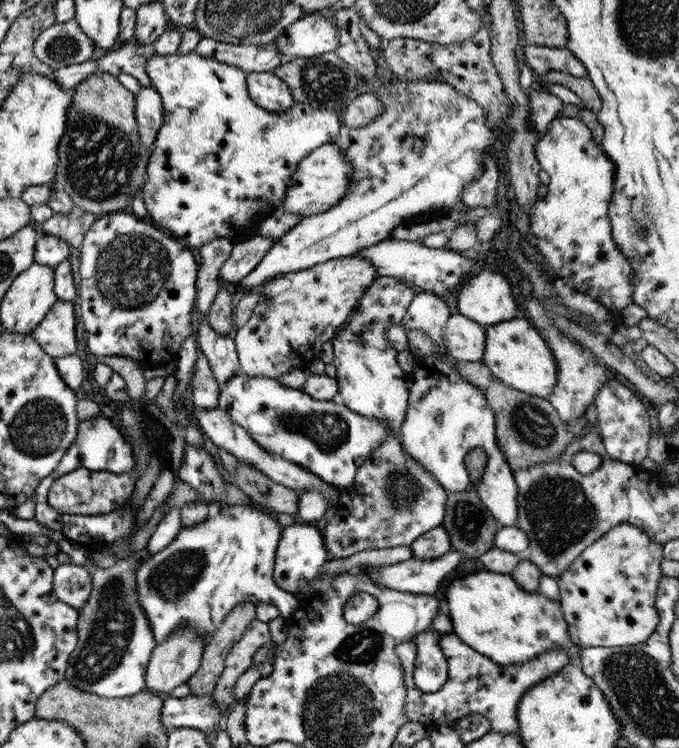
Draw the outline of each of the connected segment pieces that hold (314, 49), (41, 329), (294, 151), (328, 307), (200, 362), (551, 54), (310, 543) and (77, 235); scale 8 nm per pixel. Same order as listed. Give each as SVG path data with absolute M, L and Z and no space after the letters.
M319 12L304 14L286 26L274 42L286 60L334 52L340 45L336 25Z
M58 300L44 316L40 325L30 333L46 354L60 358L76 352L78 342L75 322L74 304L71 301Z
M195 50L186 54L177 53L153 56L146 65L146 72L148 72L148 78L152 82L152 87L161 96L163 124L158 131L158 136L154 139L154 150L151 152L150 162L148 162L148 168L146 168L147 180L144 182L144 186L142 186L142 198L146 209L148 209L151 223L174 236L190 249L200 249L201 246L204 246L214 238L228 238L230 242L236 244L257 237L260 232L260 224L257 223L257 216L261 216L260 211L268 209L272 212L274 209L282 206L282 201L286 197L288 181L290 181L292 175L296 174L298 163L306 157L307 153L311 153L315 148L332 143L338 137L340 127L342 127L339 110L323 109L313 104L307 105L296 102L294 106L283 111L268 111L260 108L248 94L246 71L238 66L216 61L212 57L199 55Z
M351 256L321 262L266 282L250 319L238 328L233 339L240 372L251 378L277 380L289 370L306 367L334 332L346 323L365 288L378 277L372 261Z
M198 348L198 357L192 372L192 400L198 409L212 409L218 405L220 387L215 380L210 363L204 356L203 350Z
M524 46L524 60L531 70L541 74L558 70L578 78L588 76L586 67L570 50L564 48L550 48L548 46Z
M299 521L295 525L282 530L282 536L280 536L276 548L276 558L274 558L274 581L284 591L298 594L304 588L304 584L312 580L326 560L330 558L324 544L323 535L316 528Z
M74 205L70 213L54 213L52 218L43 222L42 232L58 236L72 247L79 248L82 247L89 224L94 224L97 218L97 215L88 214L82 208Z

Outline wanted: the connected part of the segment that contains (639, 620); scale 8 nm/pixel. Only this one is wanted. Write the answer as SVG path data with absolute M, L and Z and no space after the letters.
M630 523L610 529L588 546L576 560L558 576L562 614L568 623L568 635L580 648L634 646L644 642L659 623L655 605L658 584L663 574L660 563L663 545L650 539L646 532Z

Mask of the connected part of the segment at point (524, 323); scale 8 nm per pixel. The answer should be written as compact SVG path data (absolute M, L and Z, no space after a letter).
M516 318L485 327L486 350L482 362L492 375L512 389L547 399L558 383L559 370L556 357L546 339L528 320Z

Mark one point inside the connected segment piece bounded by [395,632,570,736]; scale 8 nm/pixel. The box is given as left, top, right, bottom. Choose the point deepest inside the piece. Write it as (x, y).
(475, 685)

